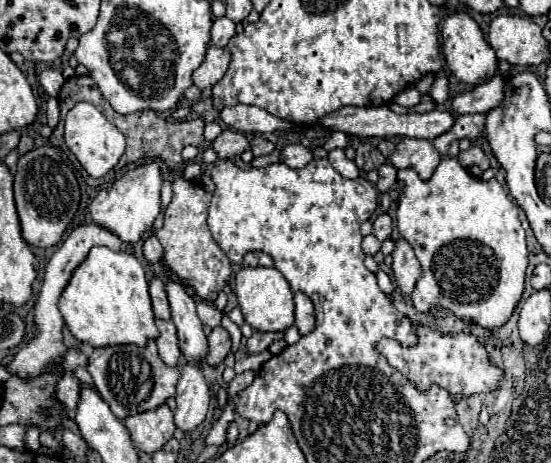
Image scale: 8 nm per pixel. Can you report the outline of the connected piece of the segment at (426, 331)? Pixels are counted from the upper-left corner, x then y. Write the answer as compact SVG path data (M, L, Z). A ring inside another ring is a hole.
M417 325L417 341L419 343L405 347L395 339L379 339L377 351L419 391L427 391L431 385L439 385L449 393L451 401L457 403L475 393L487 393L497 389L501 377L505 375L501 367L491 363L483 343L479 343L473 333L441 333L433 327Z

